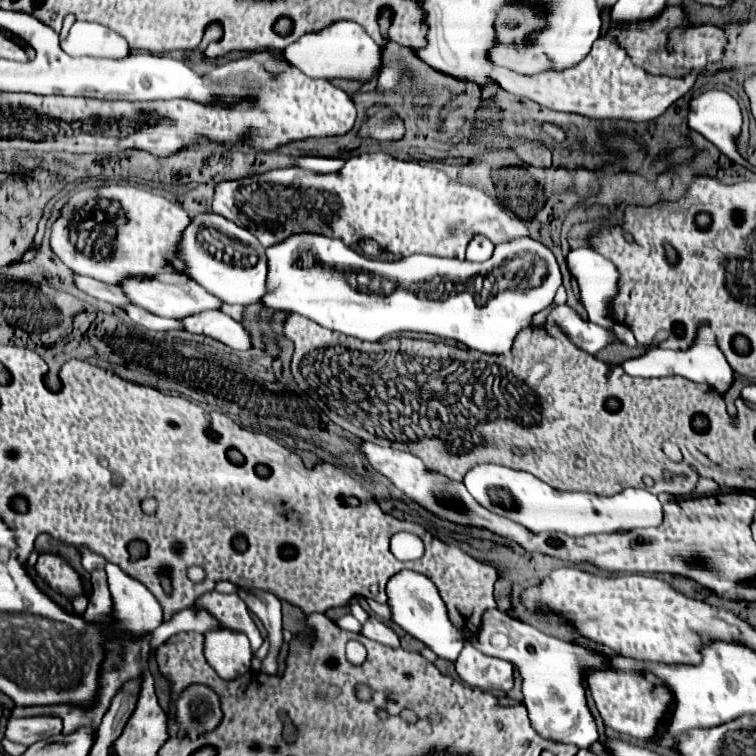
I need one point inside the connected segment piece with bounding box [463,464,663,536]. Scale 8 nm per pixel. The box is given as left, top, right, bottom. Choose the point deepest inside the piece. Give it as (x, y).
(516, 495)

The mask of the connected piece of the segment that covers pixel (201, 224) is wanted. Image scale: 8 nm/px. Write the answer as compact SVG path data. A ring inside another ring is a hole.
M201 214L193 218L183 232L179 254L187 266L187 274L227 304L257 304L267 292L265 248L255 236L249 236L249 230L239 228L219 214Z

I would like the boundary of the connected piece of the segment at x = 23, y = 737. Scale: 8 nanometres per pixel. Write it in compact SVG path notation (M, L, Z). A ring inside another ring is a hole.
M49 716L10 717L7 722L5 738L11 742L31 746L37 740L43 740L51 734L61 734L61 718L49 718Z

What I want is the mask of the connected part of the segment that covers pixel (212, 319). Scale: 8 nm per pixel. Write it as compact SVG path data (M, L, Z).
M201 312L195 316L183 318L181 322L185 324L185 330L189 330L193 334L211 336L211 338L227 344L233 350L251 348L251 334L245 330L245 326L223 312Z

